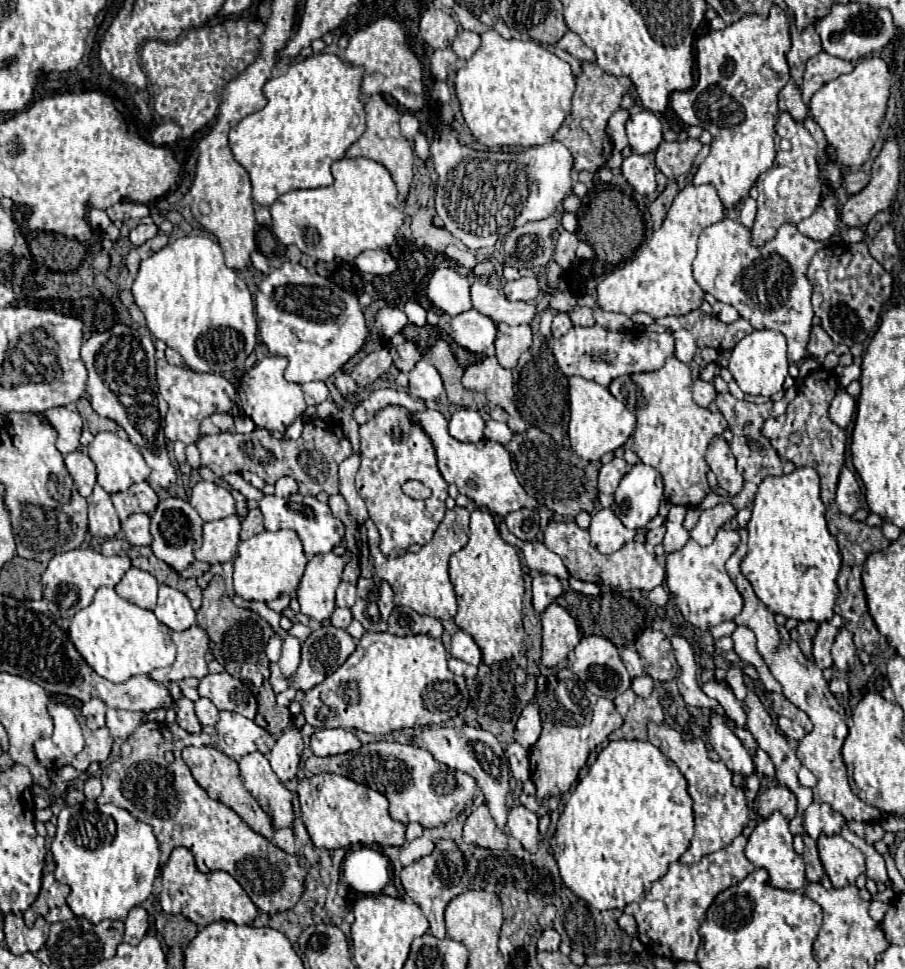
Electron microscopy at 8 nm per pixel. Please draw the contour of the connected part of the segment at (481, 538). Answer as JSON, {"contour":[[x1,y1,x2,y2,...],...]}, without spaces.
{"contour":[[475,509,471,513,471,535,467,545,459,551,453,553,449,559,449,577,455,587,457,595,457,605,459,611,455,615,457,627,461,627,465,633,469,633,477,645,483,651,483,663,493,663,493,661,503,661,511,659,521,651,523,645,523,623,521,617,524,617,523,594,525,592,524,580,522,575,522,564,517,551,513,545,503,541,499,527,495,523,495,517,487,509]]}

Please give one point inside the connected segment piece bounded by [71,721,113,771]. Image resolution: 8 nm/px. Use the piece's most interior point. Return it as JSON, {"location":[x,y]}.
{"location":[98,743]}

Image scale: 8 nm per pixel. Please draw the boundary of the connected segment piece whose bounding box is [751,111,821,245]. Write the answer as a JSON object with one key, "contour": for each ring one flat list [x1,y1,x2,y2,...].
{"contour":[[787,111,779,115,775,129,777,137,782,140,777,142,775,165,769,171,761,173,757,179,759,197,757,197,757,219,751,229,753,245,763,245,765,241,769,241,777,233,777,227,783,223,797,225,805,217,811,217,821,203,821,181,819,181,819,167,815,161,817,143,813,141,811,133]]}

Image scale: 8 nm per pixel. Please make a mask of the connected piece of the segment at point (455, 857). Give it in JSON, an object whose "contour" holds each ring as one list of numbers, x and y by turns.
{"contour":[[439,839,435,841,435,849,431,855,425,855,417,863,403,867,401,871,401,883,407,891,407,895,423,909,423,913,429,917,431,923,431,935,437,939,445,939,445,919,443,911,449,905,449,901,461,893,467,891,469,875,467,875,467,859,457,847,453,839]]}

